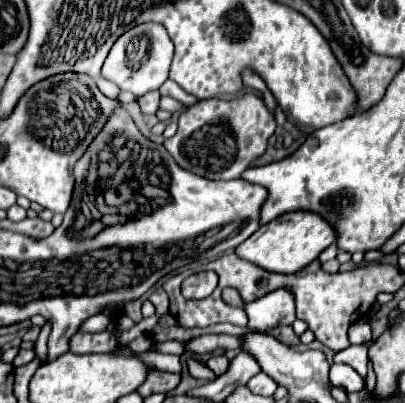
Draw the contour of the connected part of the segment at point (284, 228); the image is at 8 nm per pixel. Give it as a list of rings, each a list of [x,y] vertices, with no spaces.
[[[290,211],[286,215],[280,215],[272,223],[260,227],[256,233],[246,239],[242,245],[236,247],[236,255],[254,261],[266,271],[274,273],[296,273],[298,269],[306,267],[310,261],[314,261],[328,245],[336,241],[336,229],[322,219],[322,215],[312,211]]]

